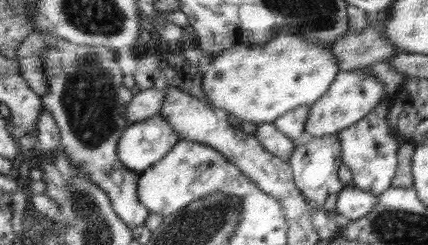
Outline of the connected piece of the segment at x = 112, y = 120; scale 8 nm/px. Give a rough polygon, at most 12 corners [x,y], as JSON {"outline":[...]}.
{"outline":[[116,51],[39,56],[65,159],[129,229],[150,214],[117,158],[134,95]]}

